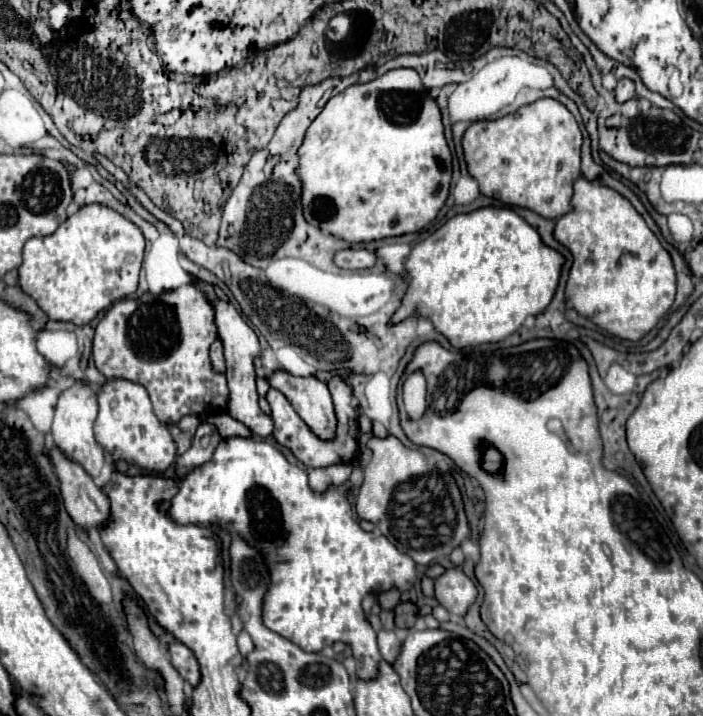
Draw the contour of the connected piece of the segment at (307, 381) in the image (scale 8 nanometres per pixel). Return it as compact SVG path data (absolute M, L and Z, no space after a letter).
M275 372L269 384L277 388L301 416L301 420L311 428L311 432L321 440L333 440L337 418L331 402L327 384L317 378L297 378L287 372Z

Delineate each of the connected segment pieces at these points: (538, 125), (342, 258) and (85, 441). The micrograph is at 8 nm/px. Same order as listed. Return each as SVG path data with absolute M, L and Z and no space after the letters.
M541 98L533 104L519 108L515 114L507 114L499 120L473 122L463 134L463 154L467 172L477 180L483 196L495 198L507 206L519 206L533 210L535 214L557 220L571 210L573 180L581 176L581 144L583 136L573 114L553 98Z
M347 248L335 254L335 264L343 270L367 270L367 268L373 268L375 260L377 260L375 252L369 252L369 250Z
M75 384L71 388L67 388L59 402L57 402L57 410L55 410L55 420L53 420L53 428L51 428L51 434L53 434L53 440L55 440L55 446L73 462L81 464L85 468L85 472L91 476L91 478L97 478L99 470L103 468L103 462L105 462L105 454L103 454L103 448L95 442L95 436L93 436L93 422L95 422L95 416L97 416L97 396L95 392L87 386L87 384Z

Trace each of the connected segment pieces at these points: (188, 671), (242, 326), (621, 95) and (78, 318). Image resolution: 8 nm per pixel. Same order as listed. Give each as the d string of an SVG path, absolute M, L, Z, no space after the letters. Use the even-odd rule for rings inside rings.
M173 642L173 644L169 644L169 656L171 656L171 664L181 674L181 678L185 682L189 682L191 686L197 686L197 682L199 682L199 664L197 664L193 652L185 644Z
M193 280L193 284L203 292L203 296L207 298L207 302L211 304L213 312L215 312L215 326L217 326L217 338L223 342L223 352L225 352L225 362L227 362L227 384L229 384L229 402L227 402L227 414L239 422L243 422L253 434L267 438L273 432L273 420L271 416L263 414L259 408L259 396L257 396L257 386L255 386L255 358L259 358L261 354L261 346L257 340L257 334L253 332L253 328L239 316L239 312L235 310L235 306L231 302L223 302L215 296L215 290L211 284L207 282L197 282Z
M623 78L623 80L619 80L619 82L617 82L615 98L617 98L617 102L619 102L619 104L623 104L623 102L627 102L627 100L635 98L635 86L633 86L633 82L631 82L629 78Z
M83 206L53 234L31 238L23 248L19 286L51 318L83 326L101 310L137 290L145 240L141 230L107 206Z

